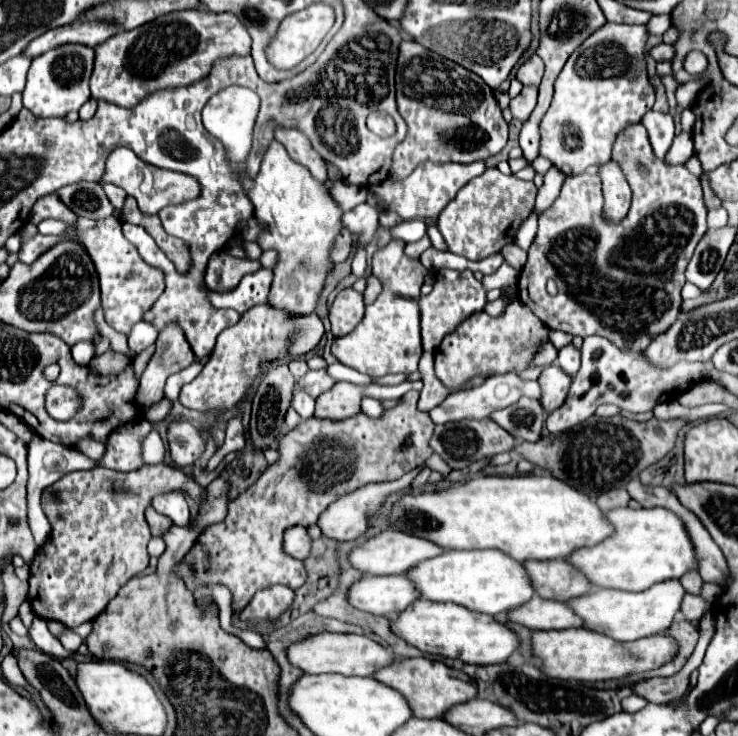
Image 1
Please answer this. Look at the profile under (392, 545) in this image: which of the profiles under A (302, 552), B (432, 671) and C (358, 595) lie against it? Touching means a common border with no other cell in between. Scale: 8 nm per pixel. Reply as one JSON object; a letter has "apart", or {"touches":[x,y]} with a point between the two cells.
{"A":"apart","B":"apart","C":{"touches":[384,575]}}

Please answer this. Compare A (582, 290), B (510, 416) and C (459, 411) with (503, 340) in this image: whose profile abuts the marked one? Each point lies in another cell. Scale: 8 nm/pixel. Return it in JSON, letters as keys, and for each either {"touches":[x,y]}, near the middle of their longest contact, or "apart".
{"A":{"touches":[533,313]},"B":"apart","C":{"touches":[502,373]}}

